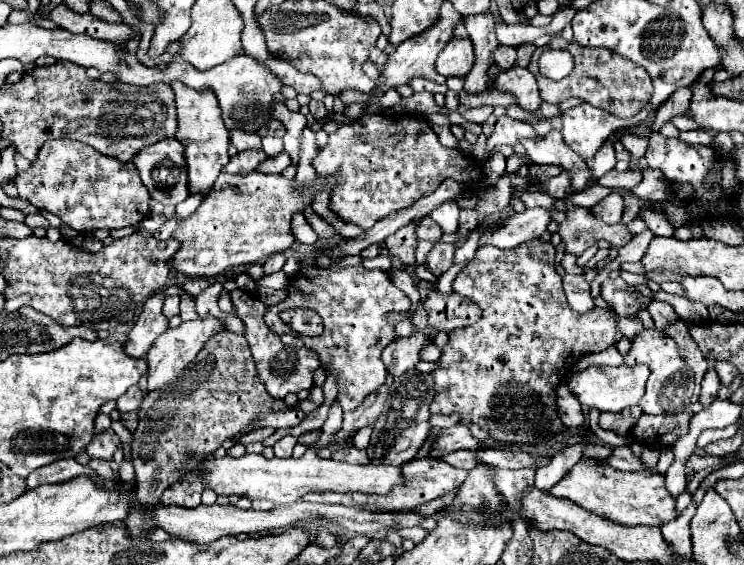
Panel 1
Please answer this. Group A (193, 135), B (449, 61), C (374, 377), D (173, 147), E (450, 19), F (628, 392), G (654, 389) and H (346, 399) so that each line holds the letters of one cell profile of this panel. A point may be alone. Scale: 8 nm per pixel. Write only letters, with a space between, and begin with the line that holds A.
A
B
C H
D
E
F
G

